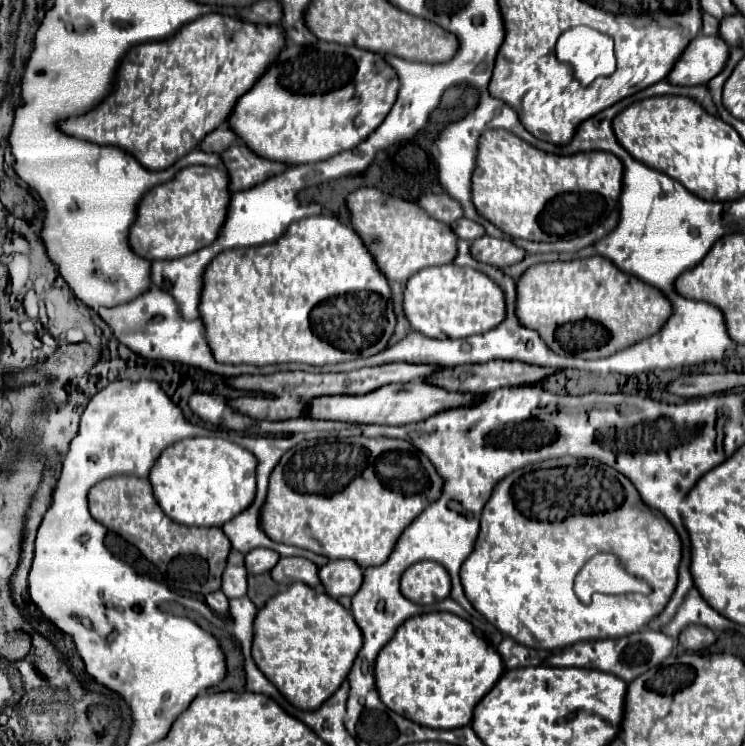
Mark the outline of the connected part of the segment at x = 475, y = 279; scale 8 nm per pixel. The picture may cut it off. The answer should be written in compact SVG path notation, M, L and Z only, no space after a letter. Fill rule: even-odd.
M442 265L442 267L426 267L414 277L408 279L404 287L402 309L410 323L410 327L426 337L470 337L474 333L486 333L486 329L496 327L504 321L506 307L504 307L504 293L490 277L484 273L458 267L456 265ZM428 333L444 333L444 335L428 335Z

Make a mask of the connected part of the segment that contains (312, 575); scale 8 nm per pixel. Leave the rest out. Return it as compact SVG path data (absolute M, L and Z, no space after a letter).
M282 557L270 571L272 579L282 585L290 585L294 581L302 581L310 587L318 587L320 581L318 581L318 567L308 561L308 559L302 559L302 557Z

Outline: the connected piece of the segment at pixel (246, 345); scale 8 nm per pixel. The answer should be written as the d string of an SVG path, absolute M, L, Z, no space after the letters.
M332 215L300 219L278 241L268 245L218 253L204 271L198 311L214 359L232 365L326 365L370 357L386 349L396 325L386 277L376 267L356 231Z

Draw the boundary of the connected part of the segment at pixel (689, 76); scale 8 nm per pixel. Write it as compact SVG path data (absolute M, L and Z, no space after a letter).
M698 35L678 57L666 81L672 85L706 85L722 71L726 59L728 45L720 37Z

